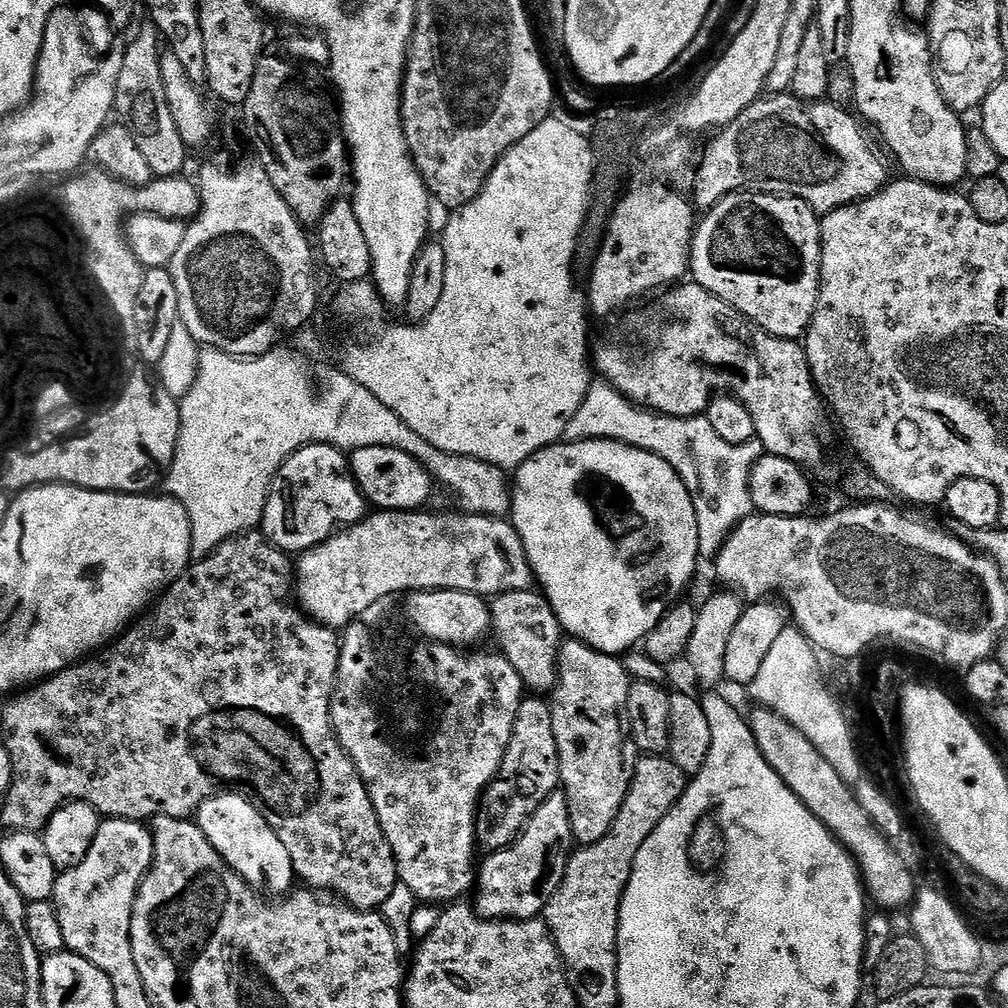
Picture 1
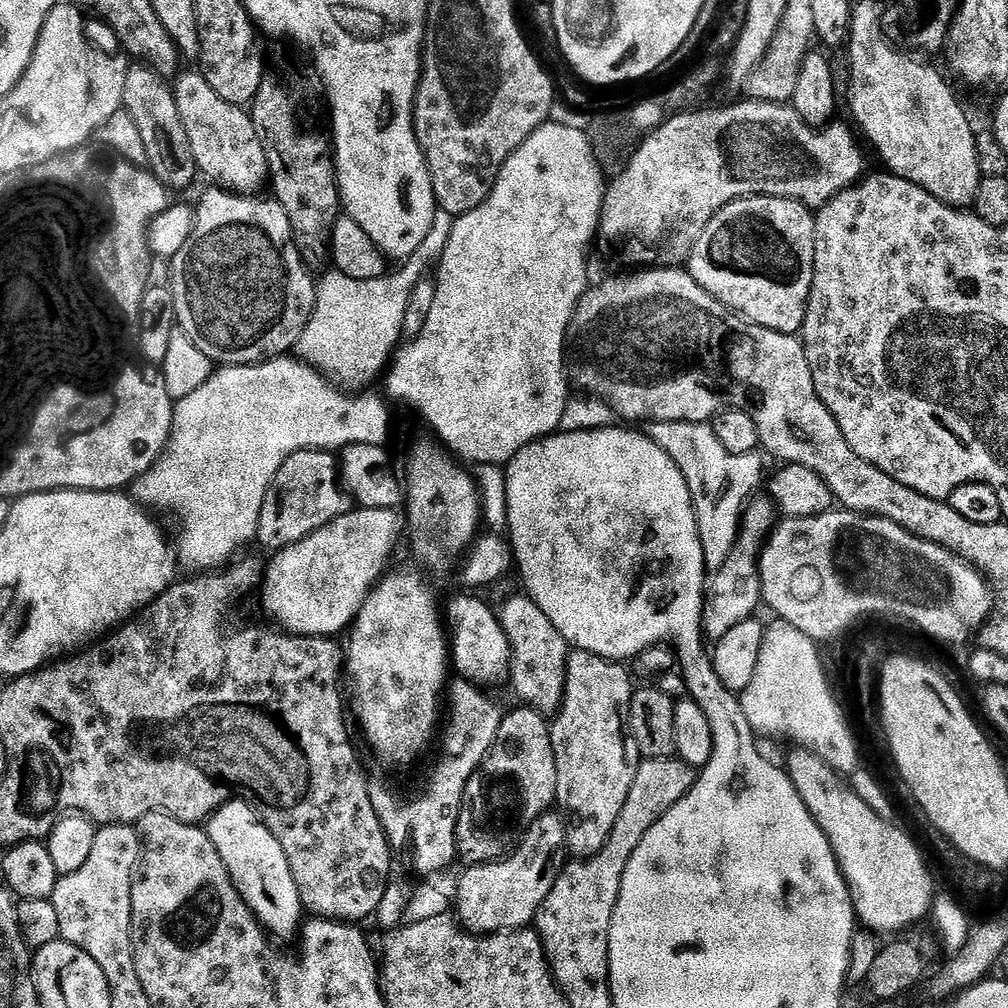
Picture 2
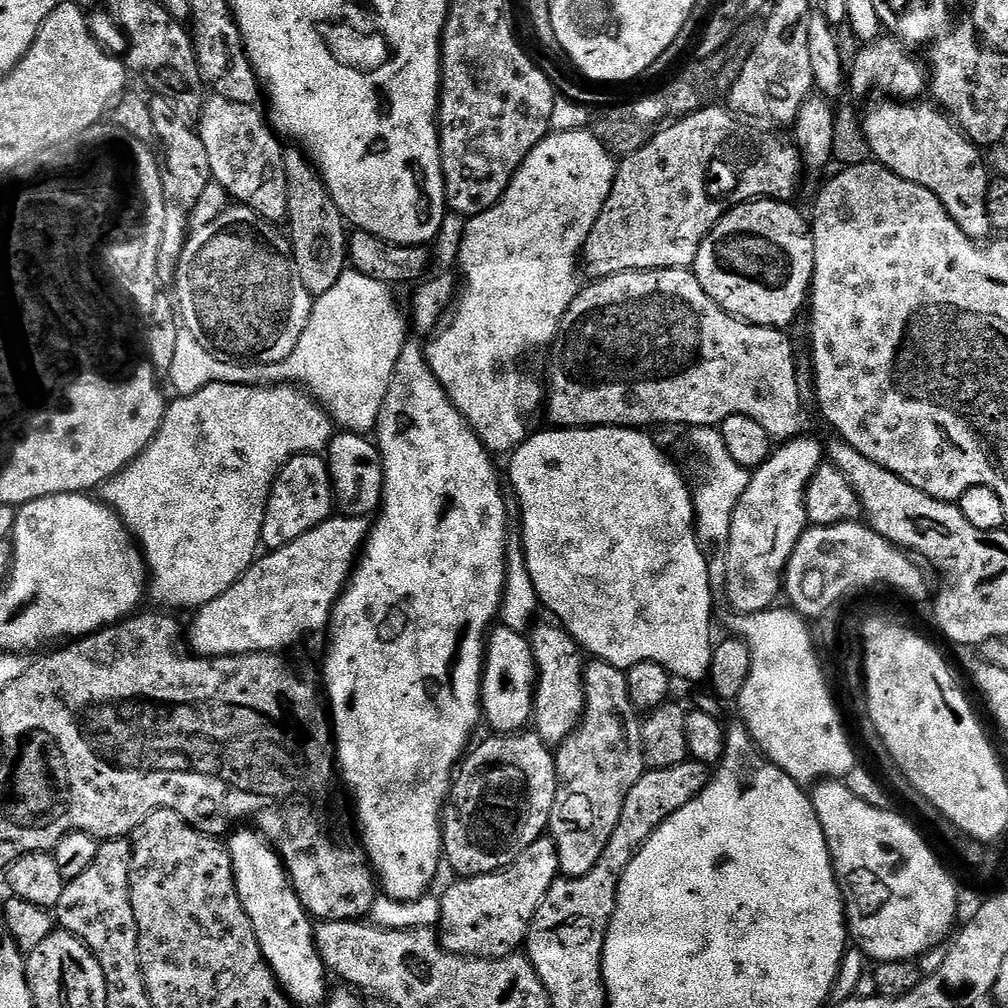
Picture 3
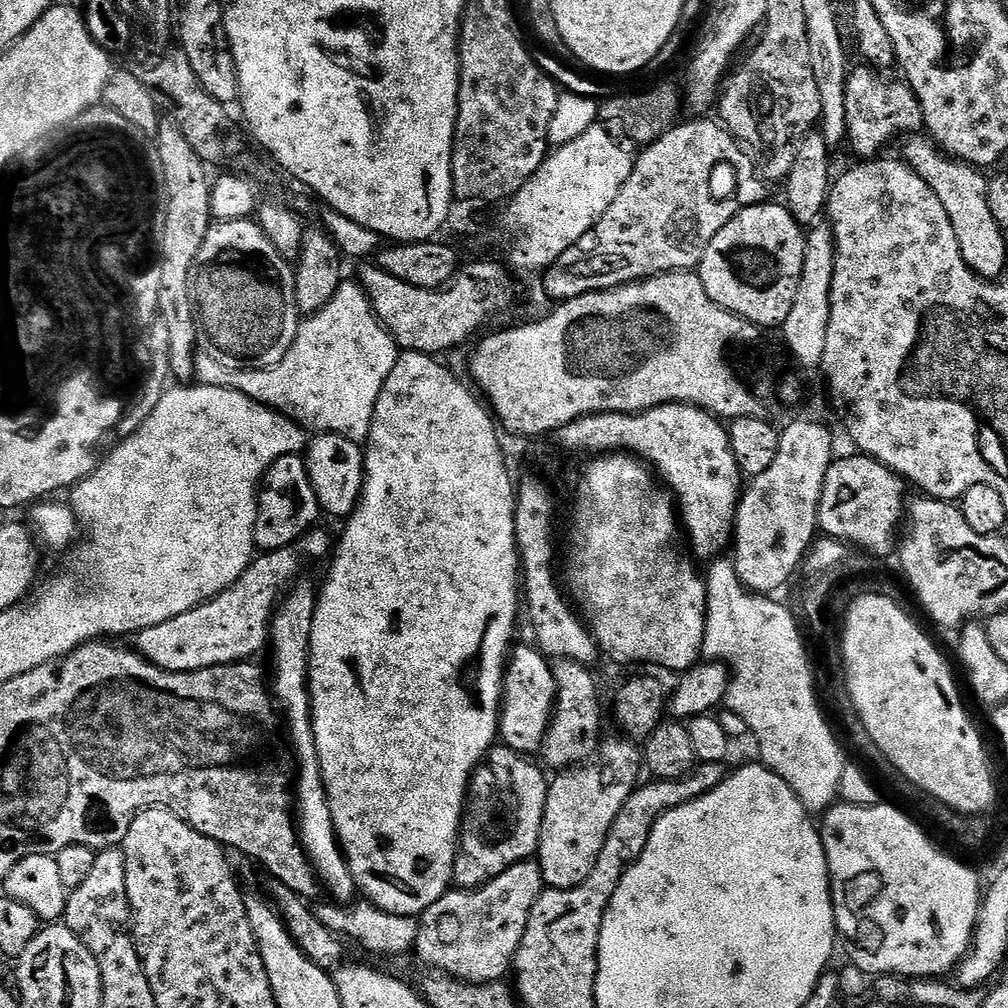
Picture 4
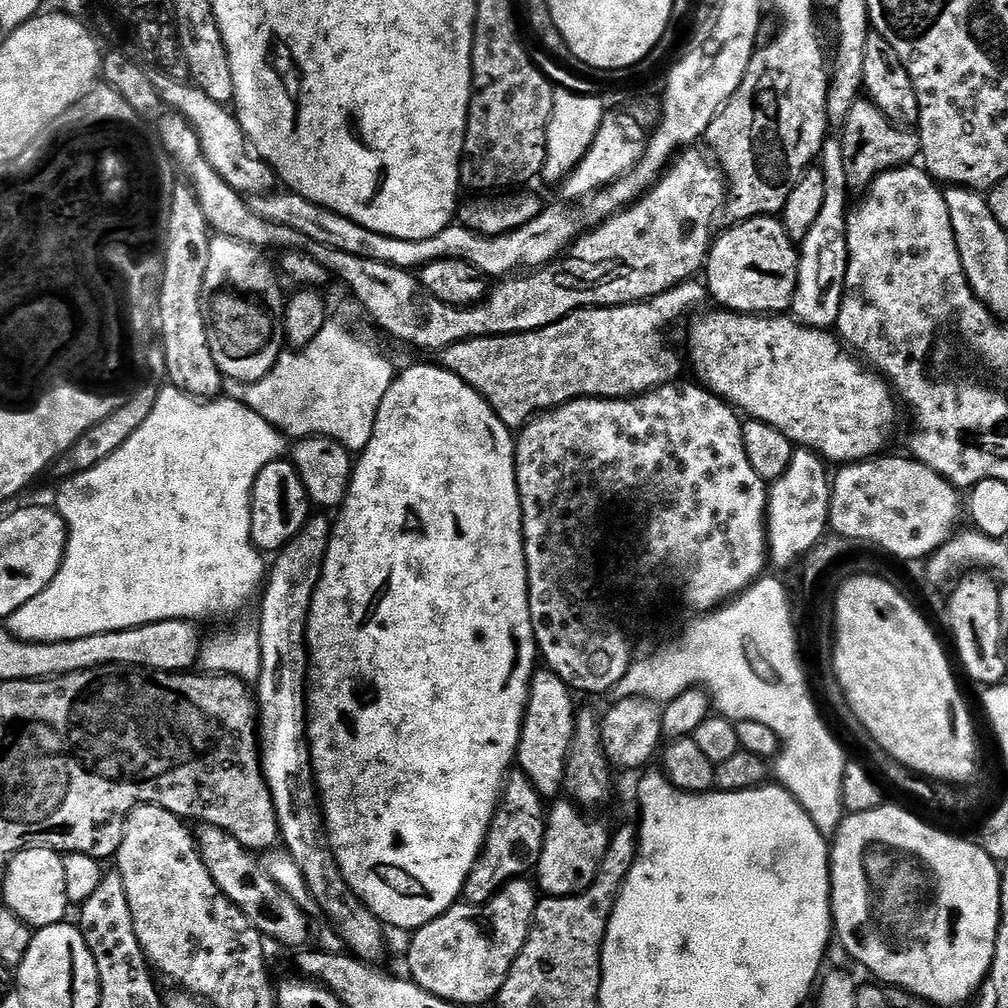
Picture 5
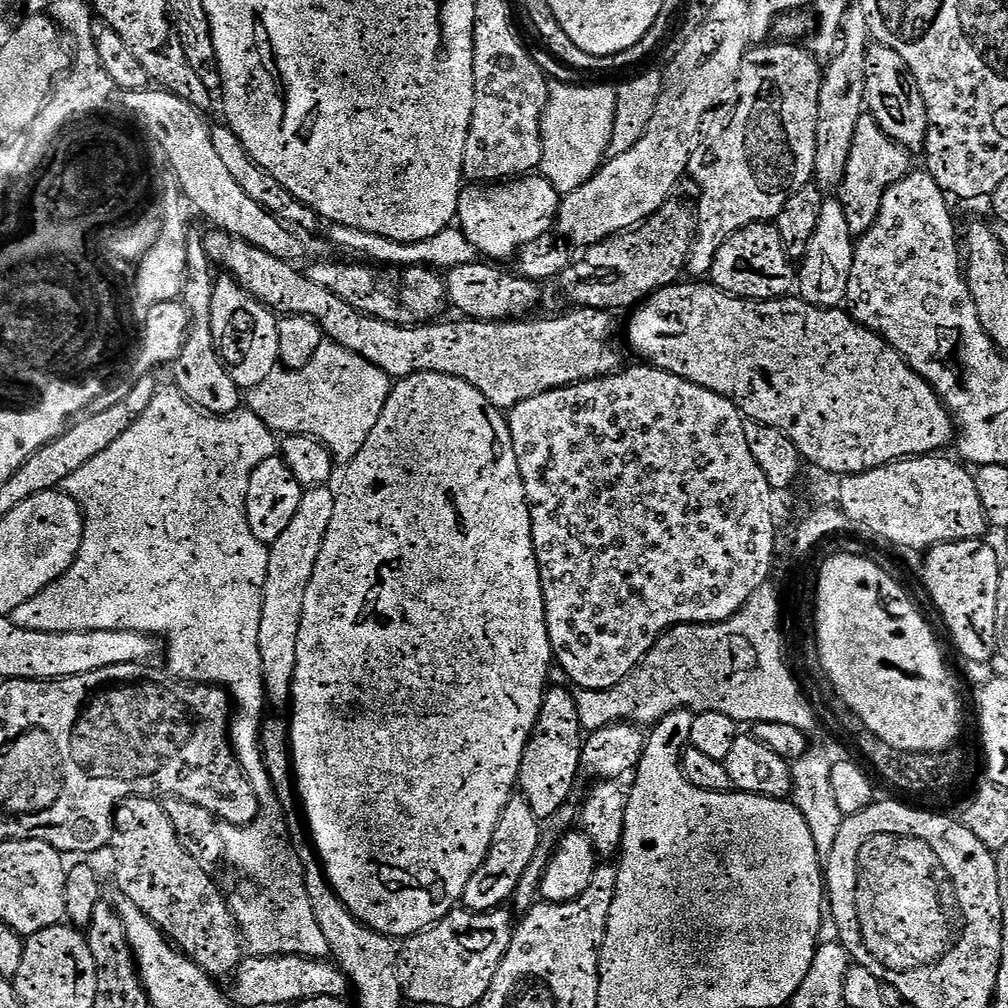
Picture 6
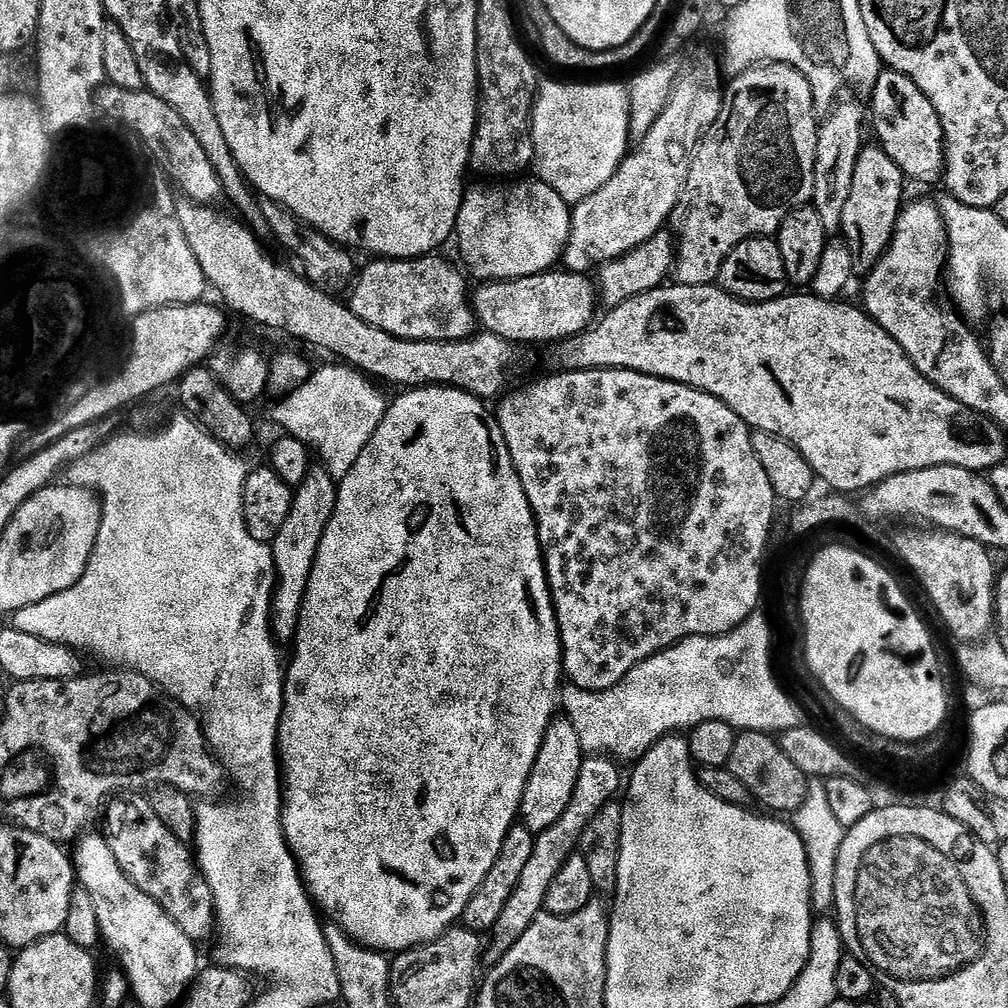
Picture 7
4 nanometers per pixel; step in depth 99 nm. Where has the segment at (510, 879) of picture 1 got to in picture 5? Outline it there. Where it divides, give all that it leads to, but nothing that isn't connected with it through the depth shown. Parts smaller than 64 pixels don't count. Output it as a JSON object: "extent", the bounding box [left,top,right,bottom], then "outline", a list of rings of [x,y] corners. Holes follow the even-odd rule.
{"extent":[407,878,537,1006],"outline":[[[517,878],[501,888],[494,898],[490,898],[484,904],[467,902],[453,904],[438,918],[426,922],[426,926],[415,929],[411,933],[412,941],[408,944],[407,975],[418,986],[422,986],[422,990],[448,1000],[453,1006],[484,1004],[487,1000],[495,1001],[510,974],[510,966],[514,966],[526,942],[536,914],[537,903],[537,885],[531,879]]]}

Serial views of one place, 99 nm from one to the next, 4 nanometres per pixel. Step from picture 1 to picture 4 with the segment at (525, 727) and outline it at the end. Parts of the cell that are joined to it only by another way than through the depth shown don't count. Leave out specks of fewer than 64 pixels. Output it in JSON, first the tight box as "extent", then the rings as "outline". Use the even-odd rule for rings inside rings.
{"extent":[453,746,549,892],"outline":[[[503,746],[493,747],[486,757],[488,777],[480,788],[480,801],[469,803],[466,808],[466,827],[460,837],[460,851],[456,853],[456,866],[453,872],[457,889],[473,892],[483,884],[489,884],[498,874],[510,870],[523,860],[531,860],[539,853],[540,835],[542,834],[542,818],[546,814],[546,798],[548,797],[549,777],[544,777],[545,769],[535,759],[522,755]]]}

